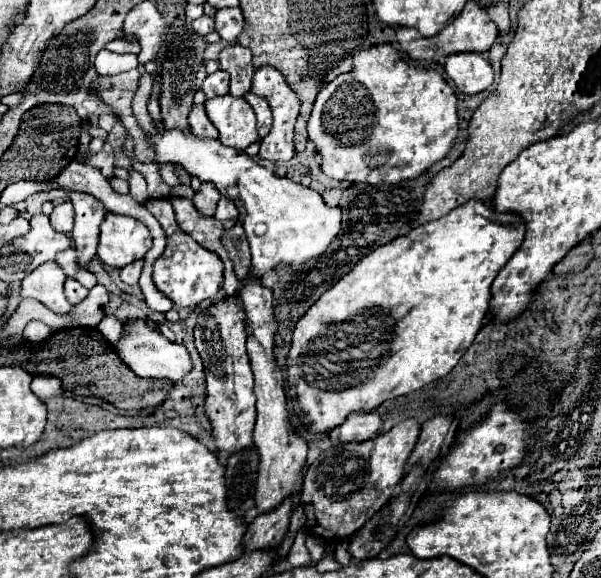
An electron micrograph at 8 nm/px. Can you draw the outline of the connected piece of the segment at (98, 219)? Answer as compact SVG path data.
M68 190L68 198L72 200L76 210L76 224L72 232L76 242L76 262L88 268L90 260L96 256L100 224L102 224L102 218L106 216L106 210L100 200L84 192Z

